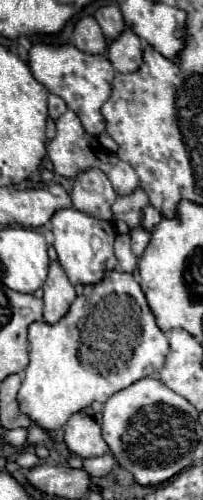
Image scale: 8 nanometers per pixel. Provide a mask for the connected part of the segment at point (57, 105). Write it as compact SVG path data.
M49 95L49 115L57 119L59 115L63 115L63 111L67 111L67 103L59 95Z

